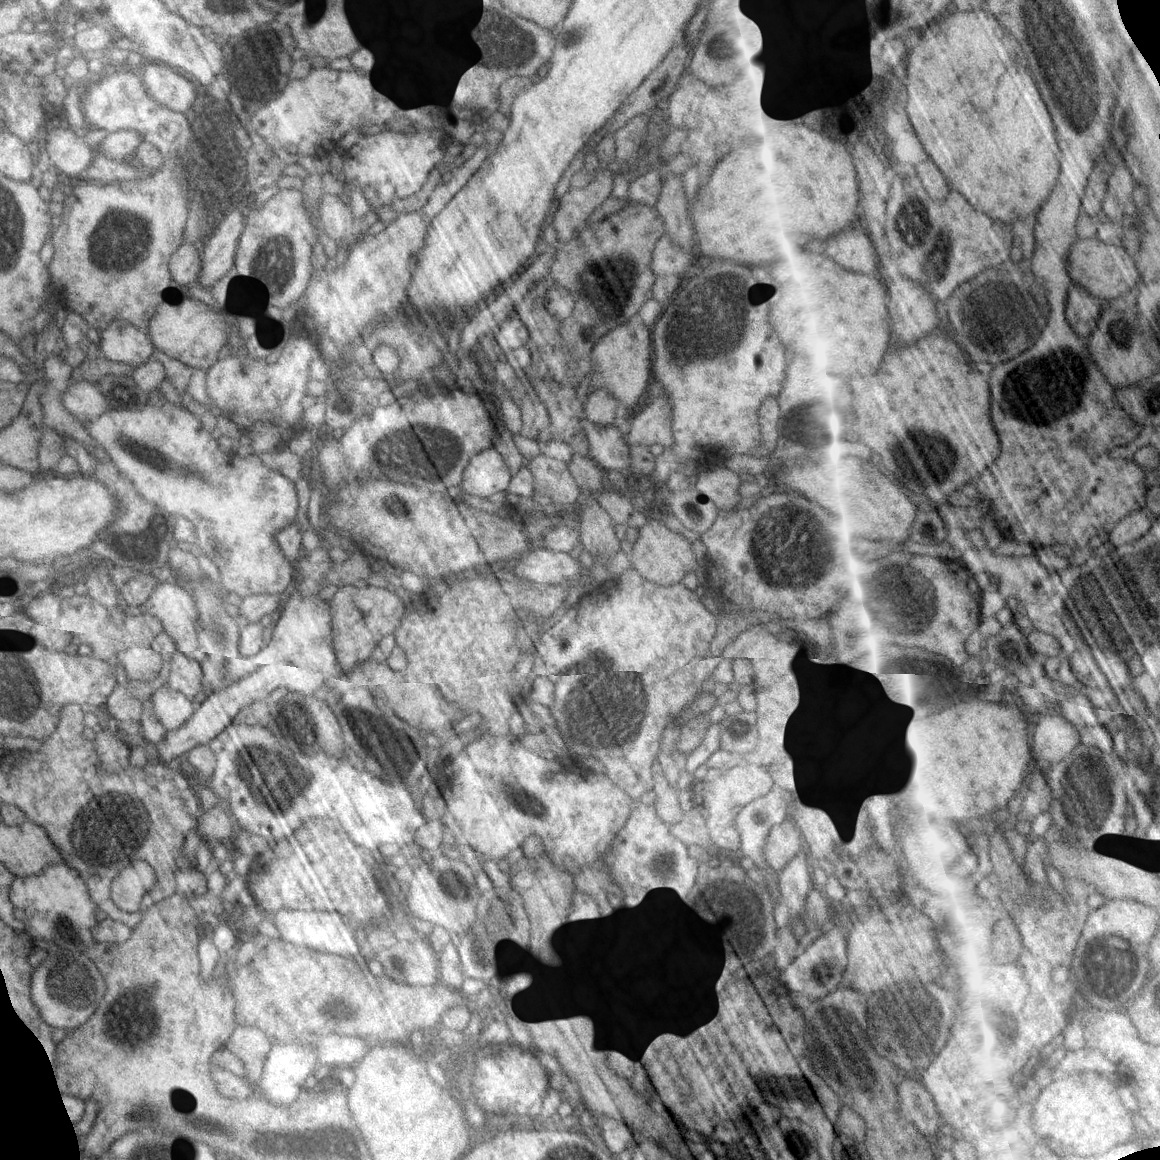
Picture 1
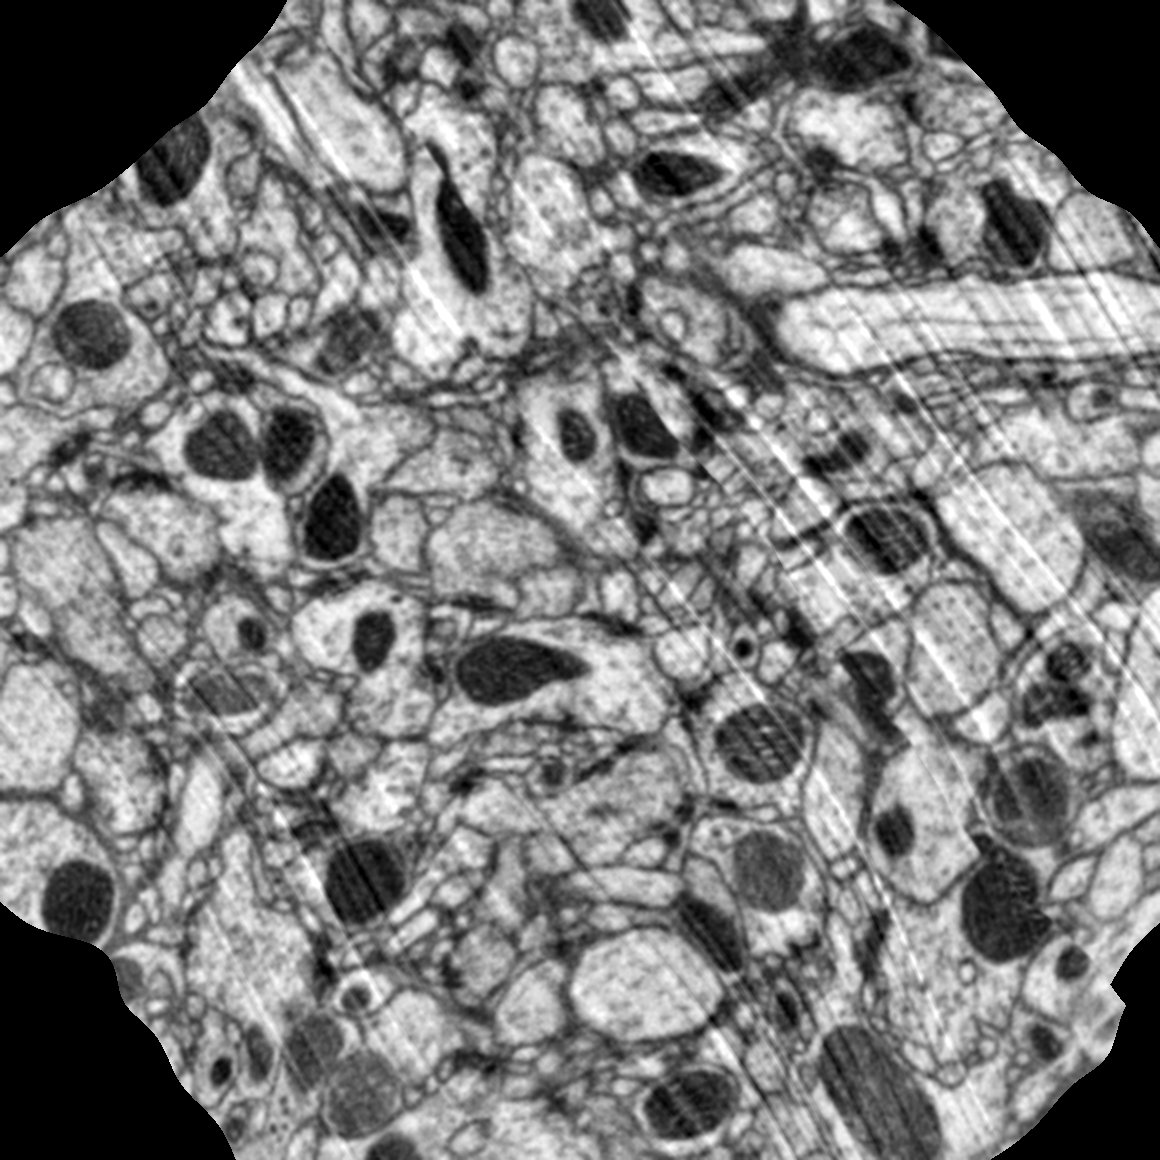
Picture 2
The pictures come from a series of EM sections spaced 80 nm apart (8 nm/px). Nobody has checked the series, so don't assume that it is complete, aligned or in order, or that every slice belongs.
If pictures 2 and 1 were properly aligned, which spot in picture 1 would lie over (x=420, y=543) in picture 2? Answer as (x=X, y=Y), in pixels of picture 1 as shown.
(x=440, y=692)

